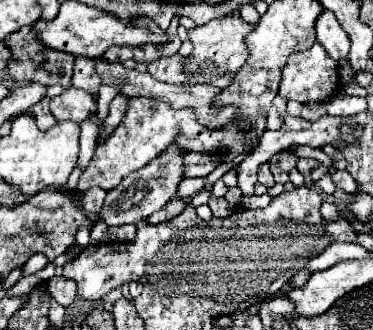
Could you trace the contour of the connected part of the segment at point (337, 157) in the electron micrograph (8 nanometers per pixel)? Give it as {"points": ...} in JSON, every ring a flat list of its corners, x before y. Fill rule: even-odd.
{"points":[[326,144,326,146,322,146,322,150,332,158,332,166,334,166,336,170,346,170,346,160,344,160,344,156,342,156,342,152,340,152,338,148]]}

